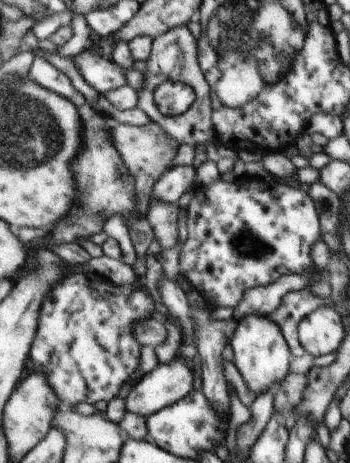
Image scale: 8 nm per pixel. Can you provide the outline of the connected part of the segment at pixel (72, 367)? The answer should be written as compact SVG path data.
M72 272L70 275L66 275L61 283L56 283L49 292L49 295L45 296L44 303L41 304L40 316L38 320L40 321L37 328L36 335L34 335L32 346L29 348L29 358L33 366L32 370L44 373L47 376L48 384L53 388L53 391L57 394L59 398L60 405L65 408L73 408L78 402L87 402L88 404L94 404L98 400L102 402L112 400L116 397L118 389L122 386L125 380L127 380L136 368L138 367L138 358L140 354L140 345L136 342L132 334L132 328L140 319L150 318L150 312L154 311L154 305L152 300L148 298L148 295L139 288L115 285L112 281L108 279L103 279L95 274L88 274L82 272Z

